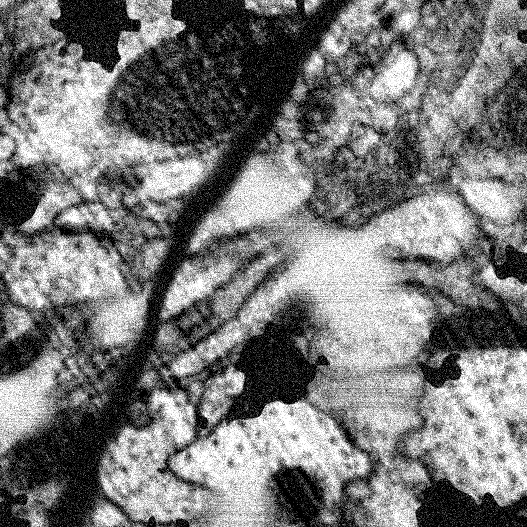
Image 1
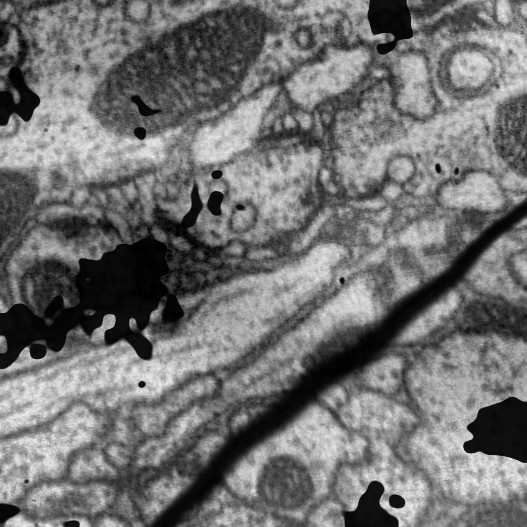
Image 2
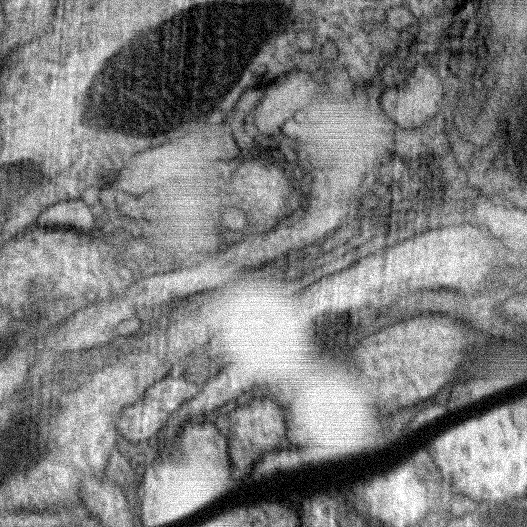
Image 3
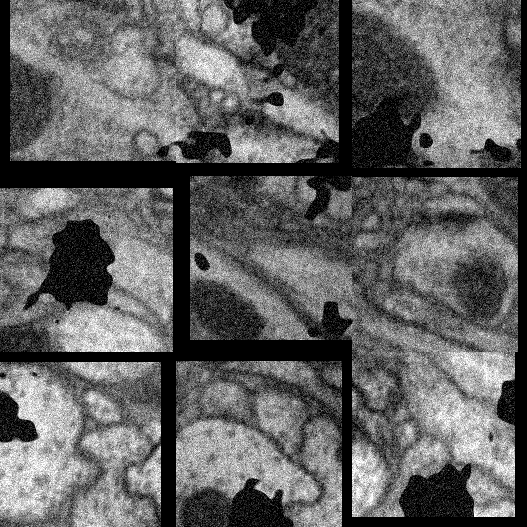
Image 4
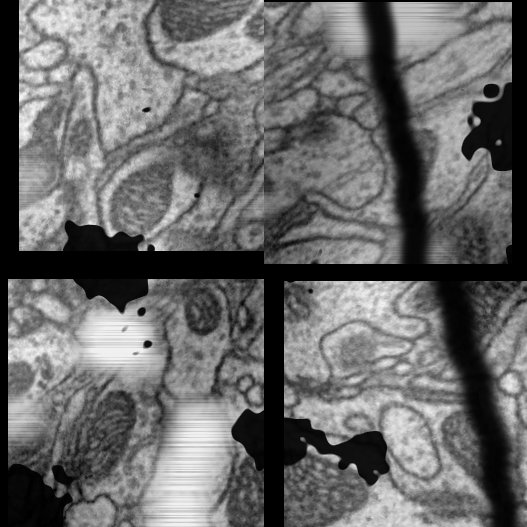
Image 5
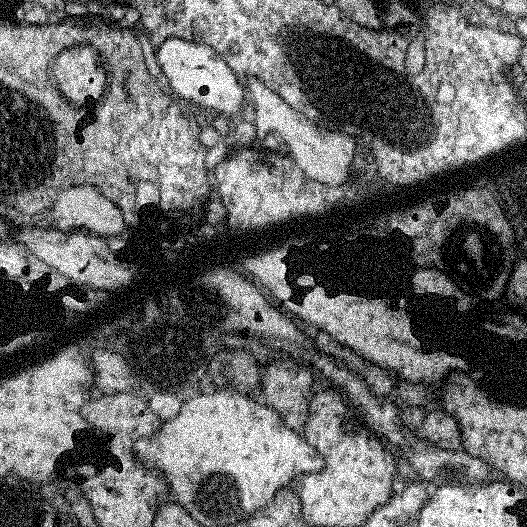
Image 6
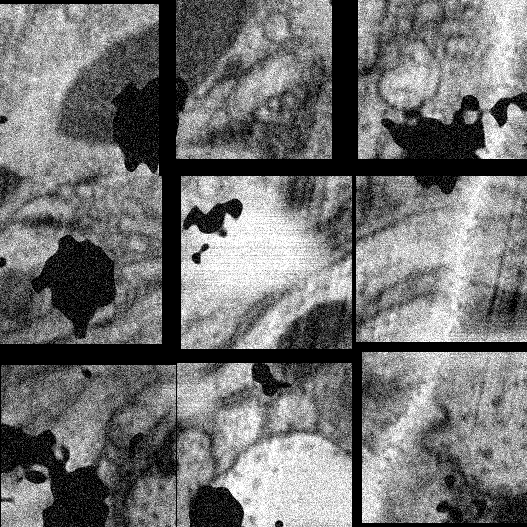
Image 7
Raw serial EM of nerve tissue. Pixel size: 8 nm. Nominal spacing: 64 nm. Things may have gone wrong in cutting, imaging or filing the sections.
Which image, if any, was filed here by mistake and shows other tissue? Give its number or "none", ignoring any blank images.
5

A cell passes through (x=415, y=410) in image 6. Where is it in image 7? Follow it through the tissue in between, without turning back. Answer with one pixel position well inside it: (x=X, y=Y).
(x=107, y=473)

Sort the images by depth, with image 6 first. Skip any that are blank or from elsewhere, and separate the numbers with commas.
6, 2, 4, 7, 3, 1

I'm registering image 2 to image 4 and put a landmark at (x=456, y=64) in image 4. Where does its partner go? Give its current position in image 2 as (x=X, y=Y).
(x=68, y=78)

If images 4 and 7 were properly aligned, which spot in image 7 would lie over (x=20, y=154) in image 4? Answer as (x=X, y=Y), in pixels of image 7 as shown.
(x=523, y=139)

